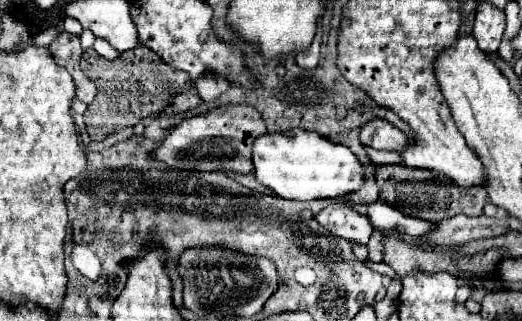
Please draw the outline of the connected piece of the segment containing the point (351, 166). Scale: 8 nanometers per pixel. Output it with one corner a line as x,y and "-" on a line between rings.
294,128
290,132
266,132
254,140
252,148
254,176
260,184
268,186
274,194
288,200
314,200
314,198
338,198
360,188
362,164
350,152
350,148
320,136

